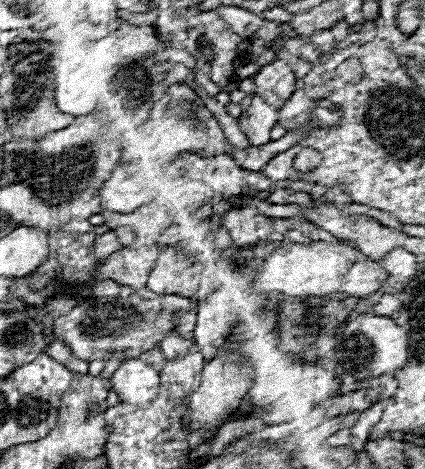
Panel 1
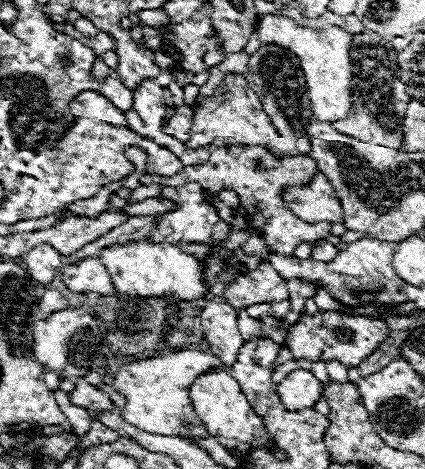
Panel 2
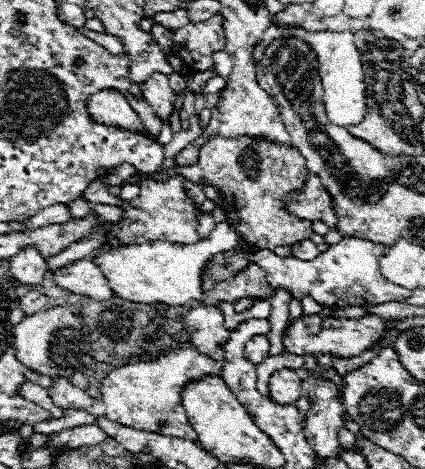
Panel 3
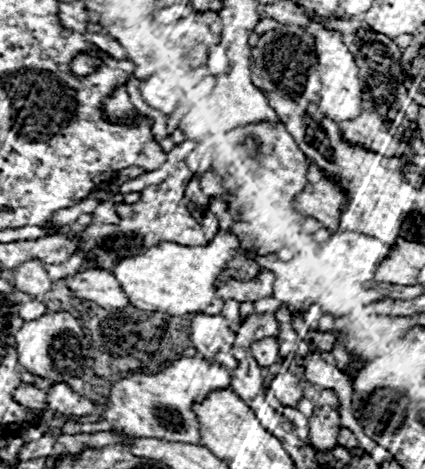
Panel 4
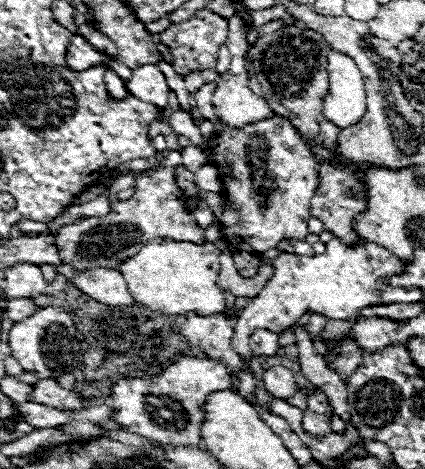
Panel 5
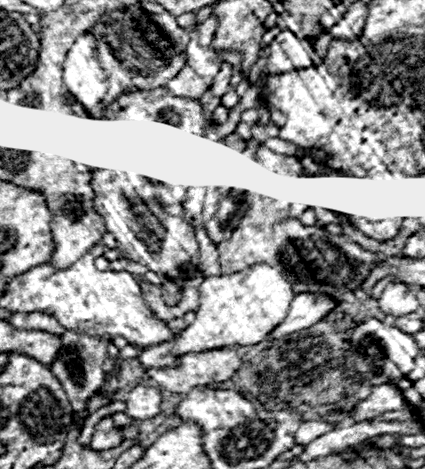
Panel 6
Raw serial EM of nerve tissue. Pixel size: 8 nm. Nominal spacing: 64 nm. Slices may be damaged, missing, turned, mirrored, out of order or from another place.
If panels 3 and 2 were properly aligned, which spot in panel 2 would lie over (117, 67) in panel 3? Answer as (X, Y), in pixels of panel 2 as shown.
(102, 65)

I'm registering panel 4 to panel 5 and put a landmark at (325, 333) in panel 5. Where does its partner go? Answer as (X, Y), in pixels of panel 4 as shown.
(330, 337)

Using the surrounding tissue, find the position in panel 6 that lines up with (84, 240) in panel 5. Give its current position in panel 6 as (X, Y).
(336, 257)

